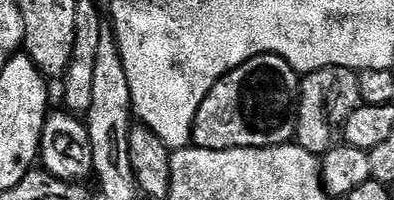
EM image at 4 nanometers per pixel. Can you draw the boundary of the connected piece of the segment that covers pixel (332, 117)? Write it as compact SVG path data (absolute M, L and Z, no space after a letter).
M346 68L318 70L302 79L297 94L297 114L299 119L293 122L293 138L301 148L310 154L322 156L332 149L337 131L342 127L348 114L352 114L361 104L360 75Z

